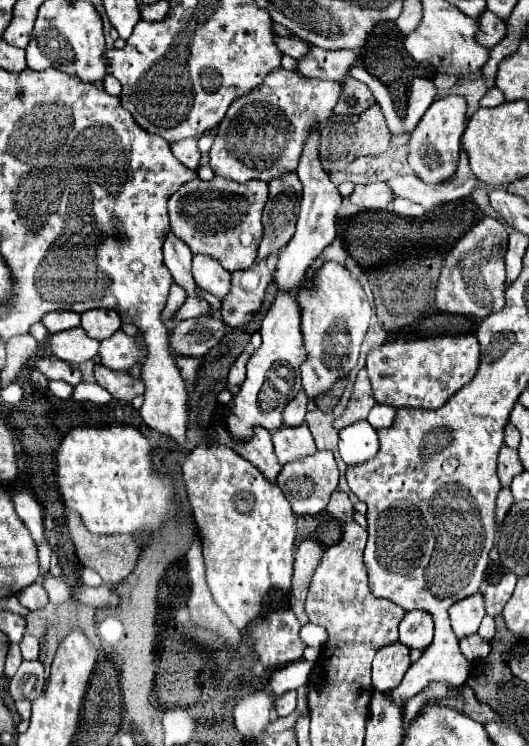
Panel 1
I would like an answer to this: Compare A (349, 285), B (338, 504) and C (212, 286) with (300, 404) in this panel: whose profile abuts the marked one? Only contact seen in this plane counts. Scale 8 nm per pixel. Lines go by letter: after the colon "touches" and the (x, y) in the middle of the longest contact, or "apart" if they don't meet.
A: touches (306, 394)
B: apart
C: apart

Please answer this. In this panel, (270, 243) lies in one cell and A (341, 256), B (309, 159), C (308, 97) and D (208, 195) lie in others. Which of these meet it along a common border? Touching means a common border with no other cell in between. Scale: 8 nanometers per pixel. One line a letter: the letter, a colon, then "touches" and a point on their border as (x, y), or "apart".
A: apart
B: touches (297, 212)
C: touches (281, 174)
D: touches (267, 198)

